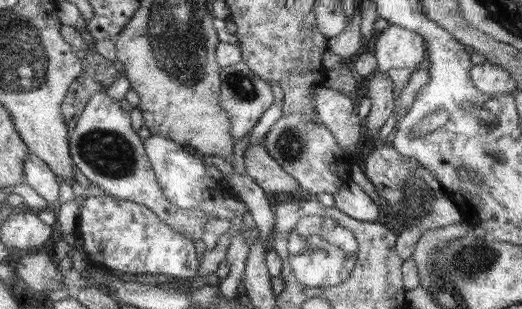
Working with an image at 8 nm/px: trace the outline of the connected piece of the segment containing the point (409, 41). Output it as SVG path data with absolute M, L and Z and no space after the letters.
M389 25L379 35L375 42L377 70L409 68L413 73L419 70L419 63L428 60L426 41L417 31Z

